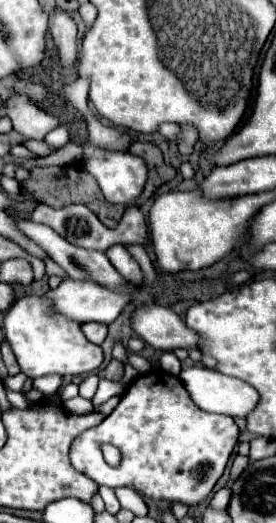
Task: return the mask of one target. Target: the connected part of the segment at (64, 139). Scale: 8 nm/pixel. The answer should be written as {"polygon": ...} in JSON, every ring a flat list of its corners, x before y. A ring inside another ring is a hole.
{"polygon":[[58,127,58,129,50,131,50,133,44,137,44,141,48,143,48,147,52,147,52,149,60,149,60,147,64,147,64,145,70,141,68,129,66,129,66,127]]}

